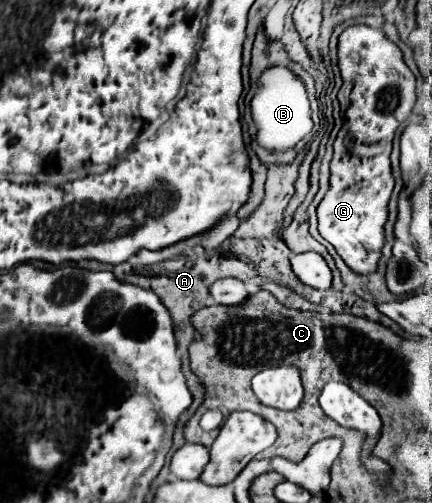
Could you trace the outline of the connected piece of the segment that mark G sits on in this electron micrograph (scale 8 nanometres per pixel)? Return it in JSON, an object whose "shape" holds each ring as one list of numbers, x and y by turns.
{"shape":[[368,25,344,29,338,41,338,57,344,81,338,91,342,127,334,141,330,189,318,205,318,231,336,247,352,271,370,273,380,259,384,223,388,219,386,205,394,189,390,167,392,137,416,103,416,77,406,67,402,51,380,29]]}

